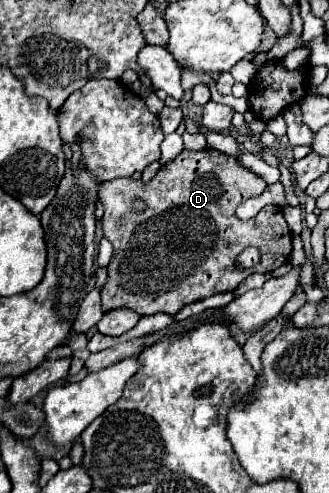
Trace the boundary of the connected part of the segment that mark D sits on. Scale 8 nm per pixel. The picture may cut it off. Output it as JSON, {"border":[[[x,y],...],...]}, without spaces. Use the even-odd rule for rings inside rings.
{"border":[[[208,148],[200,152],[182,150],[182,154],[178,154],[178,158],[170,164],[162,166],[148,184],[132,178],[116,178],[100,184],[100,200],[104,204],[102,228],[104,236],[114,244],[114,254],[108,264],[108,280],[102,290],[102,310],[108,312],[114,308],[130,308],[140,316],[158,312],[174,316],[186,304],[204,300],[220,292],[236,290],[236,286],[254,272],[270,274],[272,270],[284,266],[292,252],[292,232],[284,220],[282,208],[264,206],[250,220],[240,220],[236,216],[238,204],[252,196],[260,196],[266,186],[268,184],[258,174],[240,166],[234,156]],[[136,196],[142,198],[148,206],[142,214],[134,214],[130,206],[132,198]],[[246,246],[256,246],[262,252],[262,258],[254,268],[238,270],[236,256]]]}

